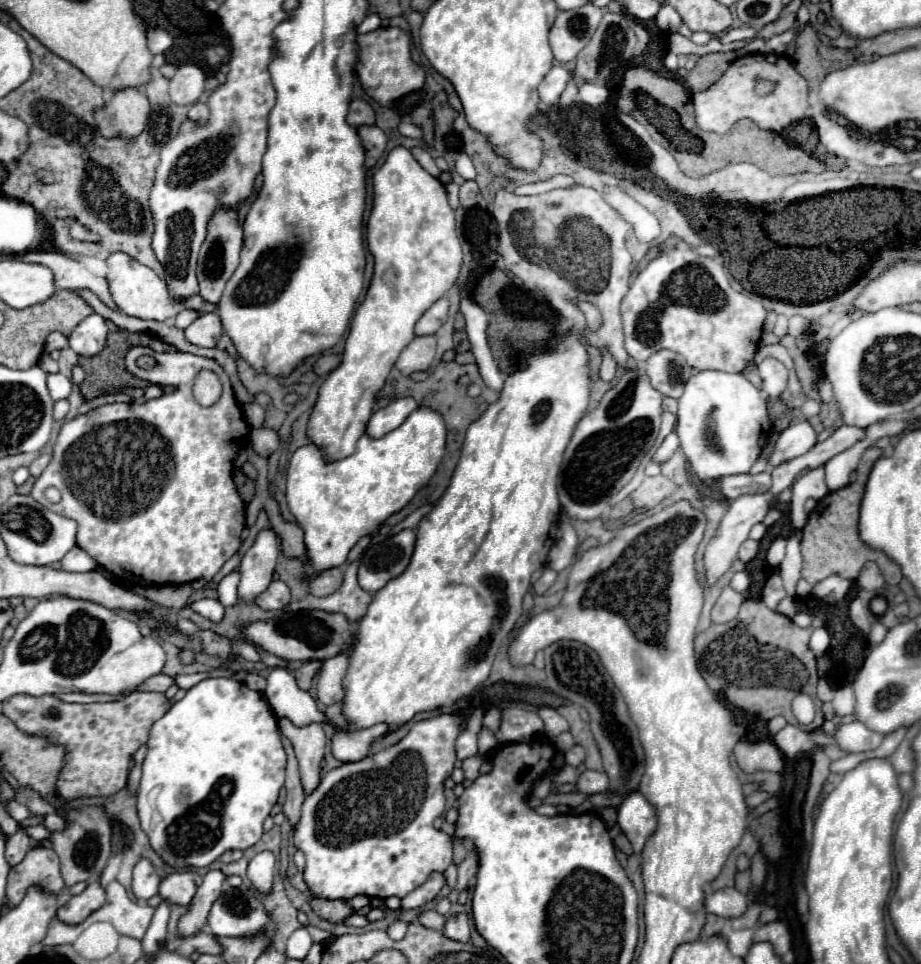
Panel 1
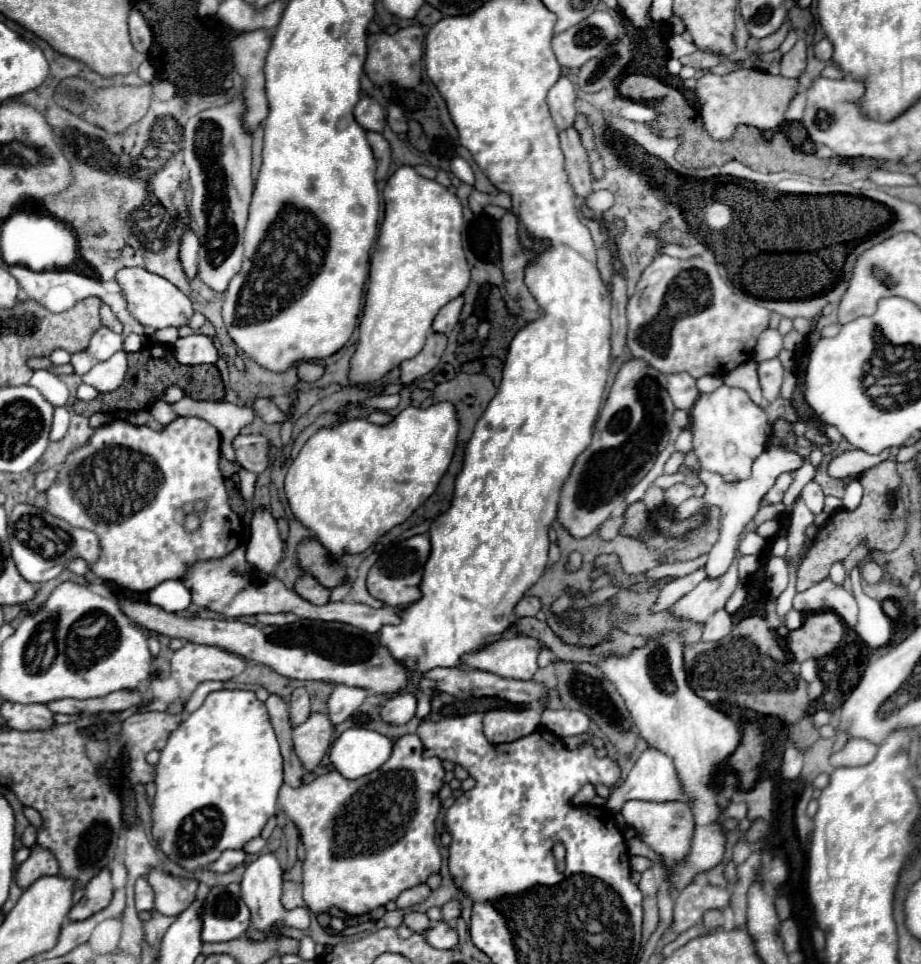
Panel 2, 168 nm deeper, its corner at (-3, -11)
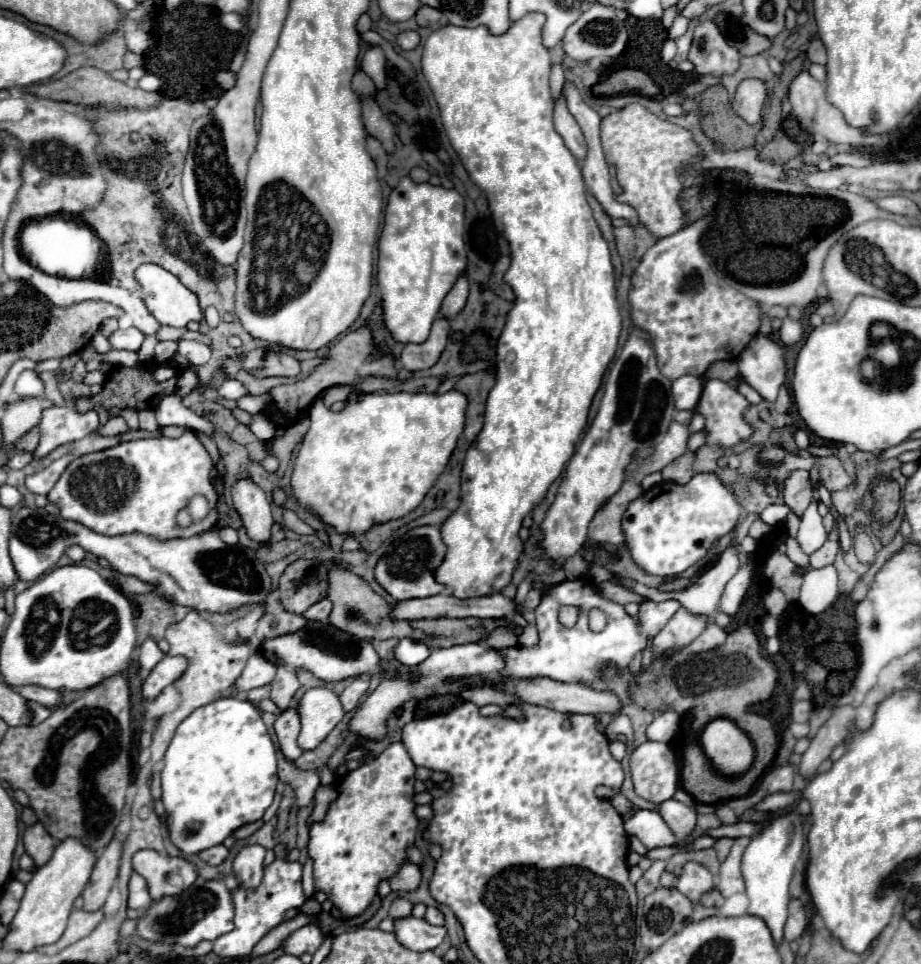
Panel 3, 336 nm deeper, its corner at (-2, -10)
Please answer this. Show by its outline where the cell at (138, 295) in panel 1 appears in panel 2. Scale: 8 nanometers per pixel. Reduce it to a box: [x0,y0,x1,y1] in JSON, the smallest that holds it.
[117,268,193,330]

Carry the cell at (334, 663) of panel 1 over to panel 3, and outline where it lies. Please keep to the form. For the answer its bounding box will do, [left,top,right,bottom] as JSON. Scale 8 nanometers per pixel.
[340,677,368,713]

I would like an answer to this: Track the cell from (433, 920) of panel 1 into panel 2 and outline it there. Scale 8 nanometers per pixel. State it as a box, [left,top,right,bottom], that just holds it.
[403,912,429,932]

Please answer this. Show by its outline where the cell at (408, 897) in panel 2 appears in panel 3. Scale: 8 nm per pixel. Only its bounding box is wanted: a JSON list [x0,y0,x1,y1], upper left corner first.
[390,863,422,893]

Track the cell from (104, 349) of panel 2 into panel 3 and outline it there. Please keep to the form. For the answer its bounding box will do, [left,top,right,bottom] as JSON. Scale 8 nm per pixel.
[110,329,144,351]

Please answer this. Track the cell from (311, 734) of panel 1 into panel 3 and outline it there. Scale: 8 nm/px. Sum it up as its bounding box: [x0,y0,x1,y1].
[298,689,344,751]

